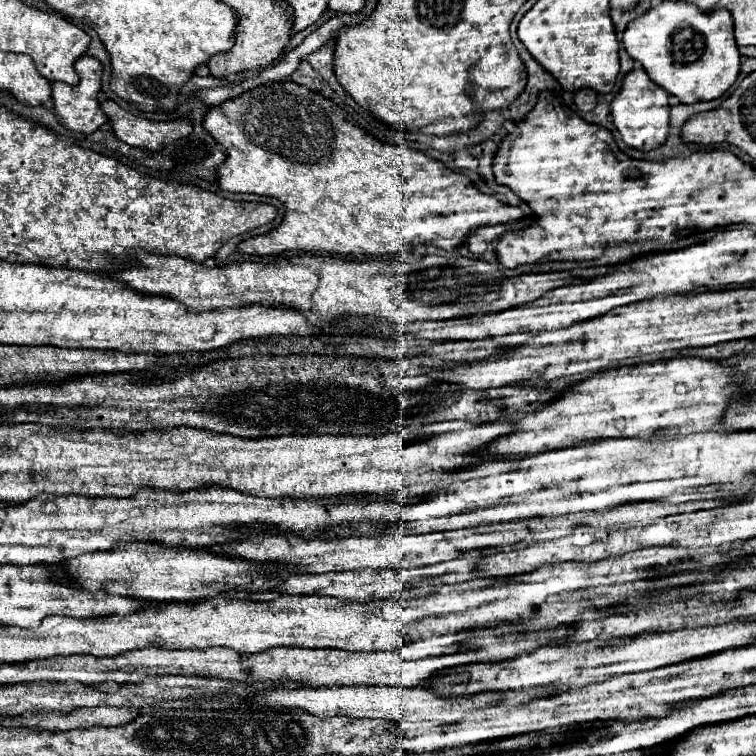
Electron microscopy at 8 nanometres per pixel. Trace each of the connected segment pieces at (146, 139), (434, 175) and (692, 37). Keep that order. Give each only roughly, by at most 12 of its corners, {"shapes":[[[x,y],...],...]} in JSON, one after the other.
{"shapes":[[[103,101],[119,141],[159,151],[193,131],[187,117],[145,121]],[[293,81],[211,107],[239,253],[455,251],[521,217]],[[661,1],[623,45],[685,105],[741,67],[729,11]]]}

